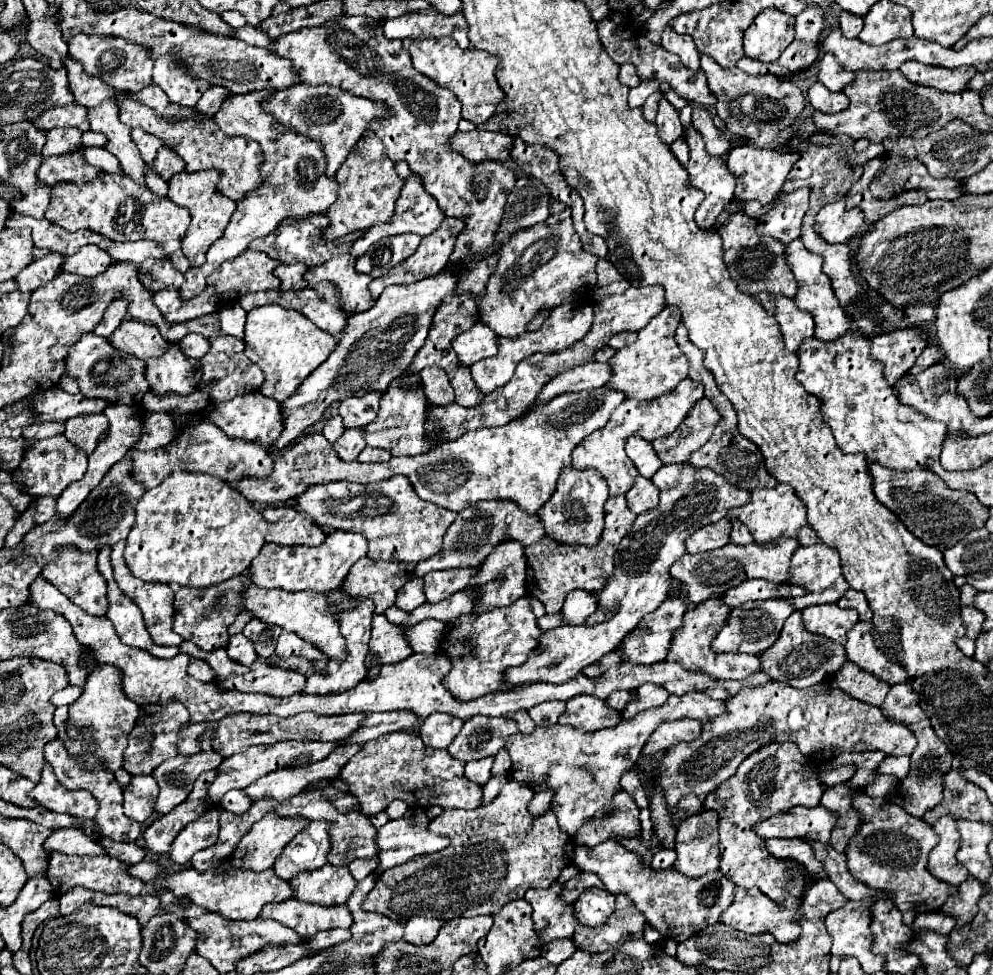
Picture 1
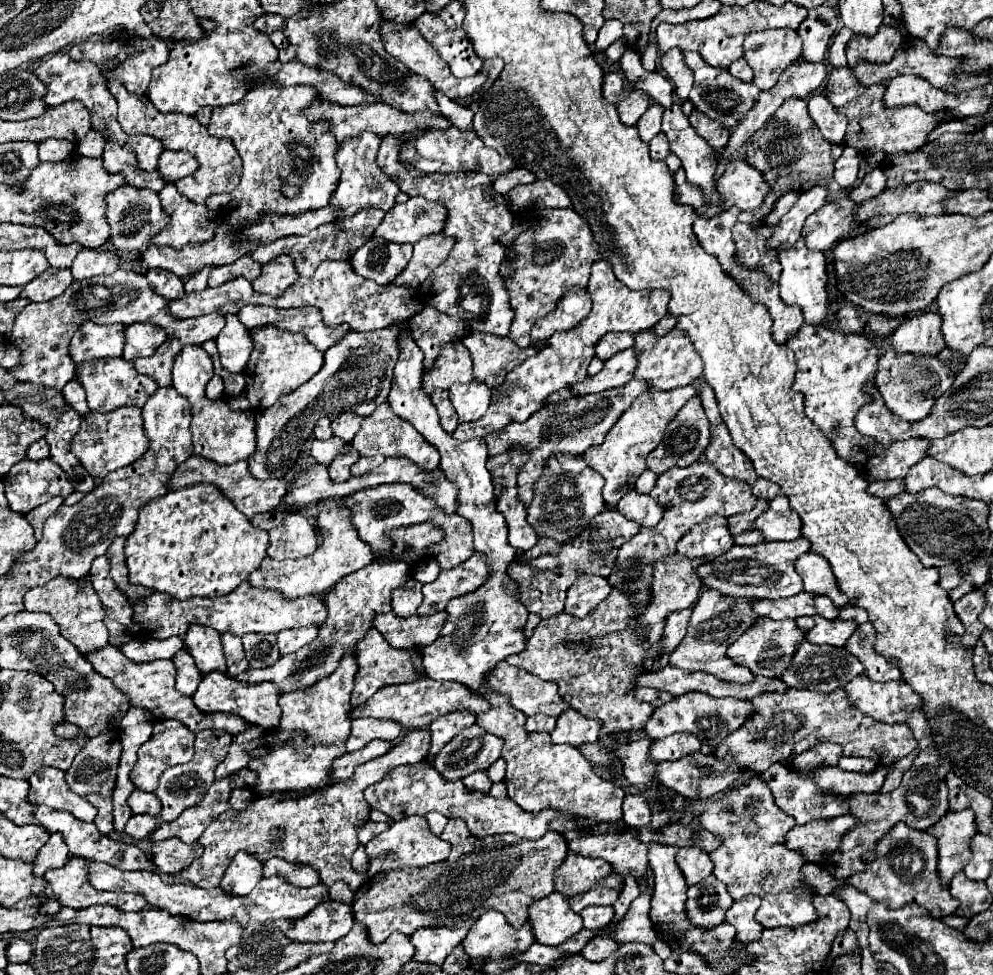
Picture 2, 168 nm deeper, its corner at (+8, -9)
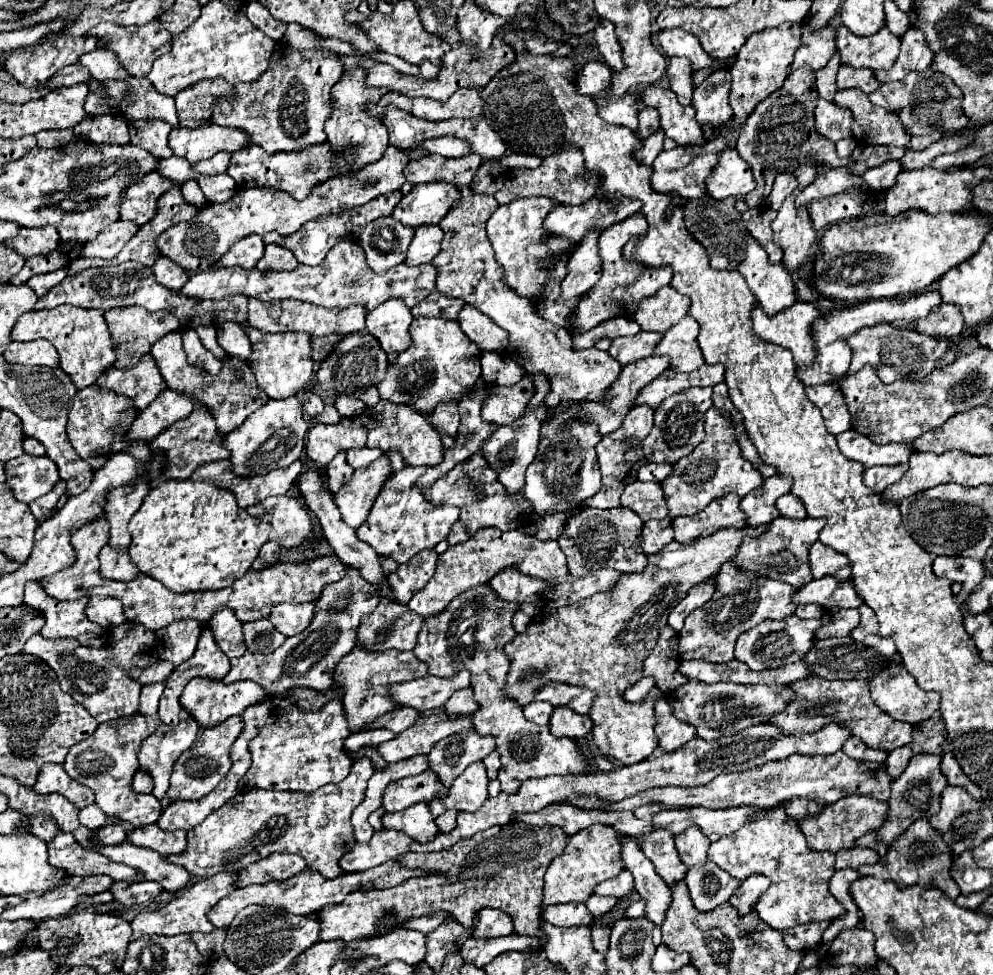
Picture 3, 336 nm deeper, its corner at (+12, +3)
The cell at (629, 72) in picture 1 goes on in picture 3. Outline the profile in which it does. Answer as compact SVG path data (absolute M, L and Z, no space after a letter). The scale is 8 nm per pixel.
M588 62L582 68L582 76L578 76L576 84L582 94L588 96L598 96L610 86L612 80L612 68L604 62Z

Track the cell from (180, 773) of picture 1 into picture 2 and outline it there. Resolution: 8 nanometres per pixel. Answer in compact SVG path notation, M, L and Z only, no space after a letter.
M202 730L196 734L196 752L194 758L188 764L178 764L168 768L158 784L156 796L162 802L162 820L174 820L178 818L186 808L196 806L202 796L208 792L210 784L214 784L214 770L216 766L226 758L226 752L232 744L232 734L230 732L222 732L222 730Z

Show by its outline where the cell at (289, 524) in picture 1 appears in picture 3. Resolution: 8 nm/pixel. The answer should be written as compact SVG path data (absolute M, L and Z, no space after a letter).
M274 496L274 498L268 498L264 502L260 502L253 508L247 509L250 516L254 518L260 518L264 522L268 522L268 541L274 540L278 542L282 548L294 548L294 546L300 546L304 540L310 538L312 534L312 522L310 522L310 516L308 512L302 508L302 504L292 498L292 496Z

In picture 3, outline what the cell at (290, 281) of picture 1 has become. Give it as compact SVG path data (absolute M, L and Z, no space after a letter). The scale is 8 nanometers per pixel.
M268 244L264 256L260 258L260 262L256 264L256 268L260 268L262 272L282 272L282 270L294 270L298 266L296 256L278 244Z

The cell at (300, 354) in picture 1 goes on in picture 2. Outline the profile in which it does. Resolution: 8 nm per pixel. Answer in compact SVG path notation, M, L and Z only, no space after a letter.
M266 326L252 330L254 350L248 362L248 368L244 372L246 378L246 398L250 400L250 406L256 410L270 408L278 398L294 392L302 384L306 384L324 364L322 352L314 348L302 334L290 334L280 332L278 328Z

